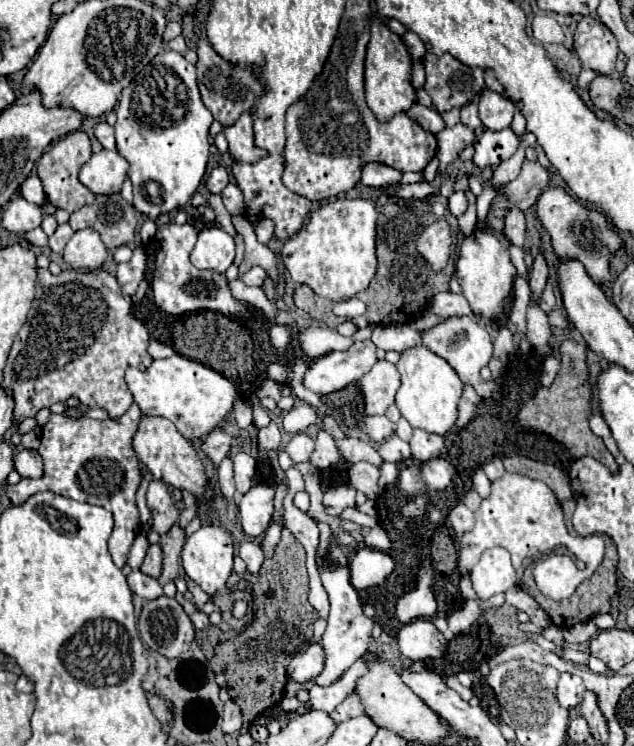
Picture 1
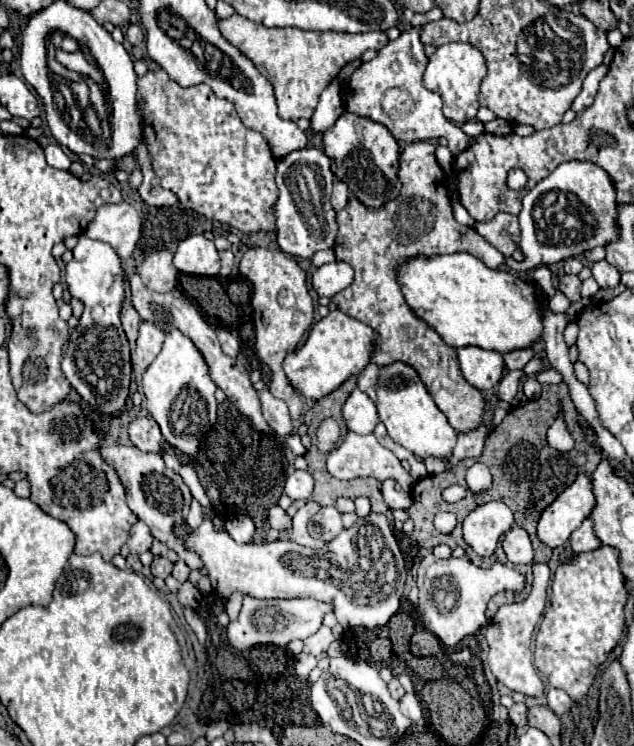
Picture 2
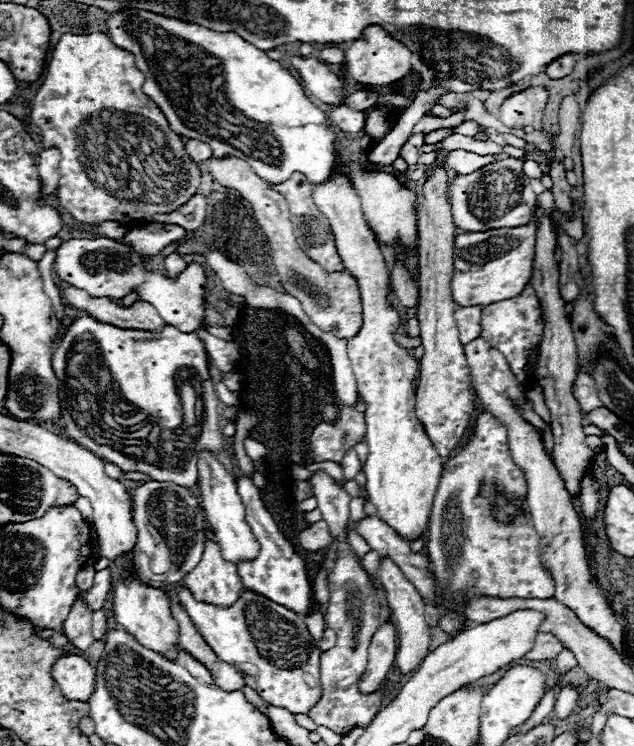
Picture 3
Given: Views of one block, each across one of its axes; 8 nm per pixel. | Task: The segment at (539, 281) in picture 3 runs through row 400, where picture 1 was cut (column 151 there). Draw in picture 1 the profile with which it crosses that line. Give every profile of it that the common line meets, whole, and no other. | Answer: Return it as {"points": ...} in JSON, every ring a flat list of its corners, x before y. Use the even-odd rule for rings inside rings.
{"points":[[152,544,146,552,146,558,140,566,140,570,152,578,158,578,162,574,162,548,158,544]]}

